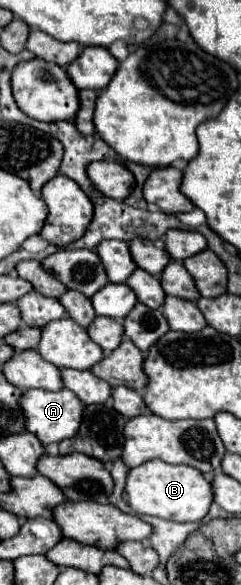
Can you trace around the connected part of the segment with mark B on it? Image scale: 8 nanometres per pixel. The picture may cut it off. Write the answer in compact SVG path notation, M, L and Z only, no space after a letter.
M147 461L133 467L127 477L127 501L139 515L155 515L171 521L203 521L213 503L213 485L199 469L189 465L169 465L165 461Z

